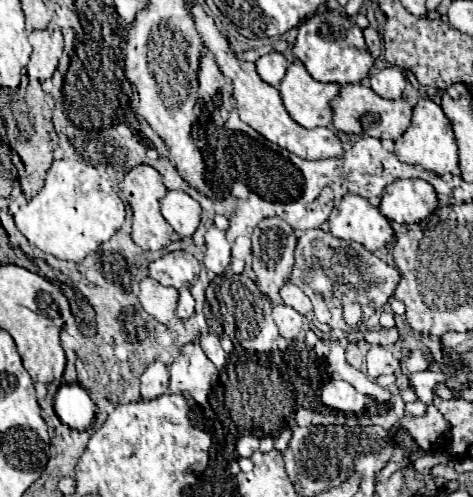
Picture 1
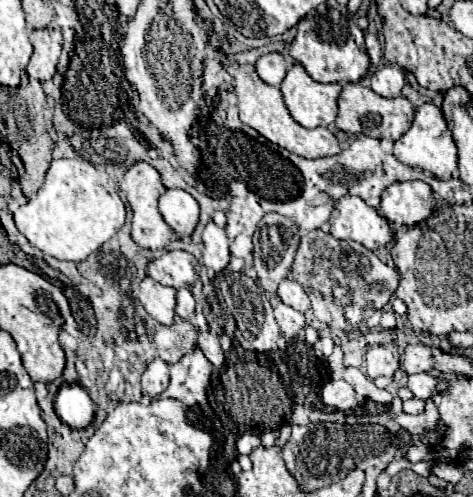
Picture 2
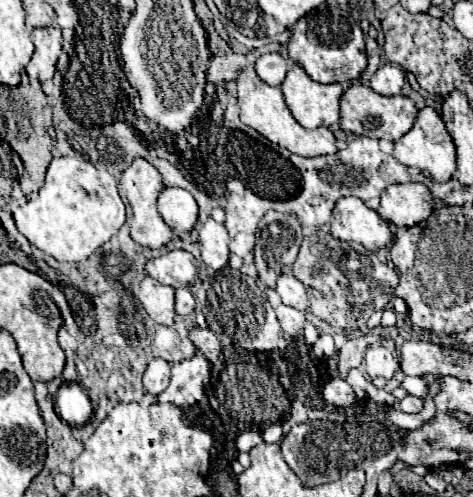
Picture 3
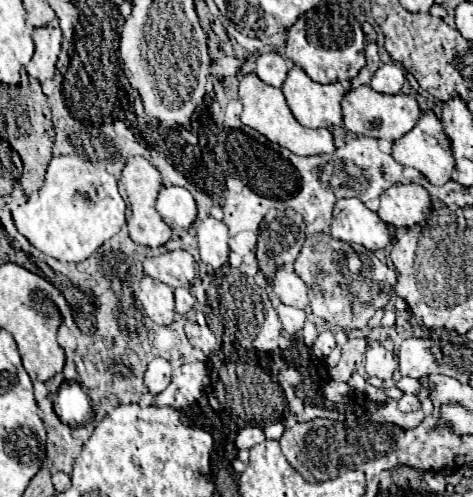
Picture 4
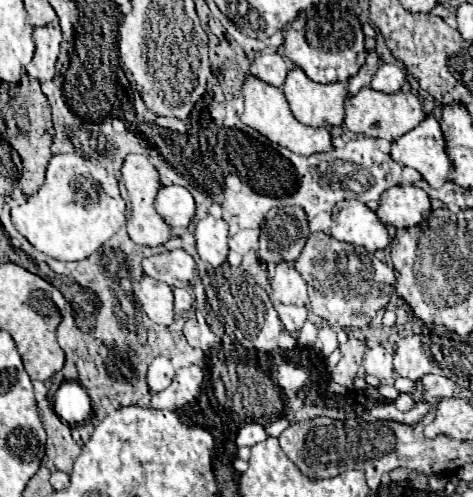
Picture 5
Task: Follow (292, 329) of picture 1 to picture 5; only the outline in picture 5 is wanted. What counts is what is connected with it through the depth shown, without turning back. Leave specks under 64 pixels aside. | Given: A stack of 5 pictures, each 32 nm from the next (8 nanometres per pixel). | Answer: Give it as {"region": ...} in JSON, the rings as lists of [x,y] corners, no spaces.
{"region":[[[278,304],[276,306],[276,312],[286,328],[286,332],[290,334],[296,334],[302,324],[306,322],[306,316],[308,316],[308,310],[306,308],[298,308],[298,306],[286,306],[286,304]]]}

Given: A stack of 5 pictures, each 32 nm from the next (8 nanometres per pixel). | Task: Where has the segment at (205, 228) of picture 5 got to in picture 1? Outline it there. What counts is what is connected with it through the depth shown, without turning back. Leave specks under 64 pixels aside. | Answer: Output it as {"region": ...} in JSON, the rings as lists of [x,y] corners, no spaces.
{"region":[[[216,226],[208,228],[206,246],[208,246],[208,250],[206,250],[204,266],[208,270],[212,270],[214,274],[222,274],[230,264],[230,244],[228,244],[224,232],[218,230]]]}

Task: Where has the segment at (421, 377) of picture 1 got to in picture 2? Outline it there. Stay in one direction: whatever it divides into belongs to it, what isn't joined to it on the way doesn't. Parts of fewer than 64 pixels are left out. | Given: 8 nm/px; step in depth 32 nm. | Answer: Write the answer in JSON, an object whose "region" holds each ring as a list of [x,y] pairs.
{"region":[[[422,372],[422,374],[412,374],[408,376],[408,388],[414,392],[416,398],[420,400],[430,400],[430,396],[434,394],[434,388],[436,384],[440,382],[442,378],[432,374],[432,372]]]}

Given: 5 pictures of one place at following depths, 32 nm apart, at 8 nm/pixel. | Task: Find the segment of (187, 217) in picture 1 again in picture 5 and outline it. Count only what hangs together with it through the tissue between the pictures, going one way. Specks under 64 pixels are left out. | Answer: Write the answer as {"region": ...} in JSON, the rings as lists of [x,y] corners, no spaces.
{"region":[[[164,186],[156,196],[156,210],[172,228],[186,228],[196,212],[192,194],[182,186]]]}

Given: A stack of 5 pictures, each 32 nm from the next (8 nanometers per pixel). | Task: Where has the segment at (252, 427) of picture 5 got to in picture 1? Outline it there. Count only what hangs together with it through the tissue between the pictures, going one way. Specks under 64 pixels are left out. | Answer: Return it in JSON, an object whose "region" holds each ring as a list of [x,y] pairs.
{"region":[[[244,436],[244,438],[240,438],[238,444],[236,444],[236,450],[238,450],[240,456],[250,458],[252,452],[258,450],[258,438],[256,436]]]}

